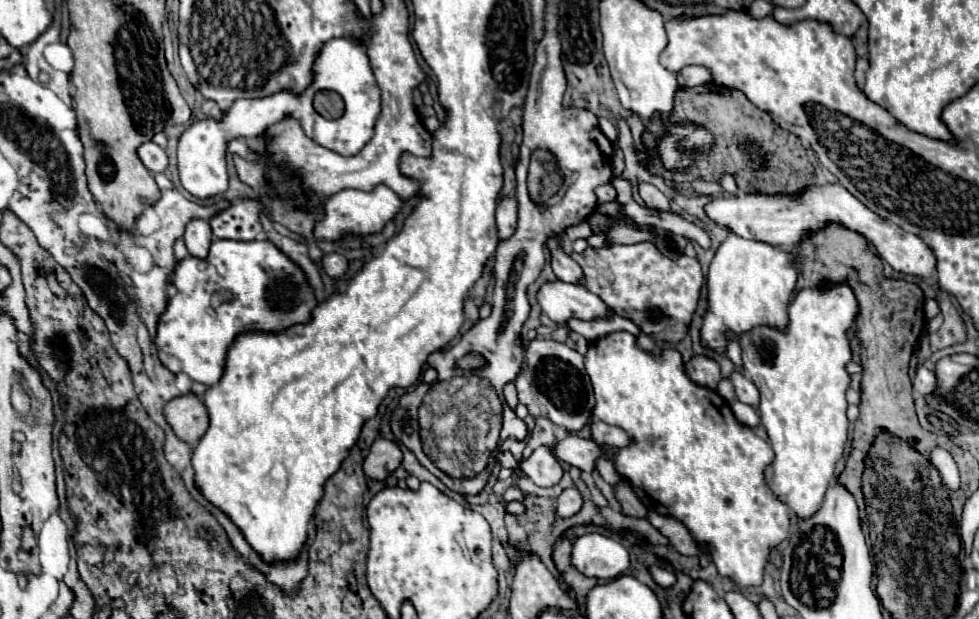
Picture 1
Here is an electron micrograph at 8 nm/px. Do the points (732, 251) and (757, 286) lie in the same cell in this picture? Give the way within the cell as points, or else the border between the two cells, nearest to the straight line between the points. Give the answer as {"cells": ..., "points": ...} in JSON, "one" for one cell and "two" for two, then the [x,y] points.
{"cells":"one","points":[[737,271]]}

